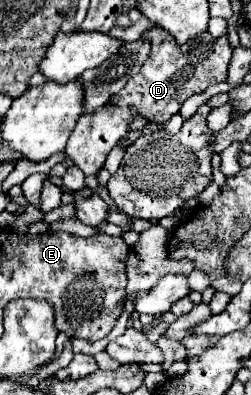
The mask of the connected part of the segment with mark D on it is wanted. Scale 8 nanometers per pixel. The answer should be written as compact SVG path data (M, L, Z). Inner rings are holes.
M154 26L142 34L142 40L150 42L148 60L144 62L142 70L132 76L132 80L128 80L124 92L112 96L108 104L130 106L150 122L166 122L180 112L180 106L186 98L204 92L210 84L224 82L232 58L232 46L226 36L220 36L214 42L208 32L202 32L196 38L188 40L184 46L178 46L172 36L168 36L168 32Z

